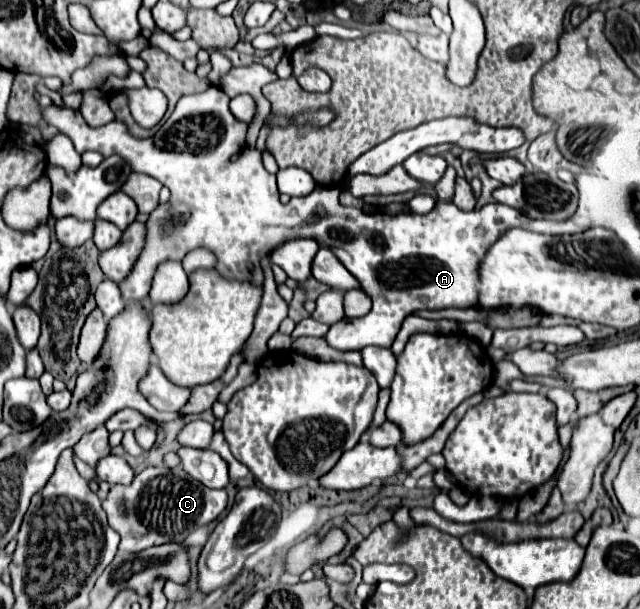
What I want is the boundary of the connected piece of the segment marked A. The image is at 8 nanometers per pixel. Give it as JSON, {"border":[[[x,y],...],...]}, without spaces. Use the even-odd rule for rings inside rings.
{"border":[[[210,86],[208,92],[200,92],[194,96],[184,96],[178,100],[176,114],[168,118],[160,130],[150,136],[150,138],[134,138],[126,126],[118,120],[112,120],[110,124],[92,128],[86,124],[82,118],[80,110],[72,108],[60,108],[60,106],[46,106],[42,108],[42,116],[48,124],[56,126],[62,134],[66,134],[74,148],[82,154],[84,150],[96,150],[104,158],[118,154],[126,164],[130,164],[132,172],[144,172],[154,178],[158,178],[164,186],[170,188],[170,200],[164,206],[154,210],[154,220],[152,214],[146,220],[146,238],[144,238],[144,248],[134,262],[134,268],[130,274],[118,282],[120,292],[124,302],[136,302],[148,298],[150,286],[152,286],[152,276],[158,268],[158,264],[166,260],[182,260],[190,250],[194,248],[208,248],[216,256],[216,272],[224,276],[226,280],[242,280],[242,282],[252,282],[260,286],[260,274],[254,274],[254,268],[260,268],[262,256],[270,256],[278,246],[282,246],[288,240],[294,238],[314,238],[320,246],[326,246],[334,252],[334,256],[352,272],[358,280],[364,292],[372,298],[372,310],[368,316],[362,318],[358,328],[360,340],[356,338],[354,342],[346,338],[344,326],[352,326],[338,322],[330,326],[326,340],[330,346],[342,350],[362,350],[368,344],[374,346],[386,346],[390,348],[402,320],[412,314],[414,310],[444,310],[444,308],[474,308],[478,306],[478,288],[480,288],[480,262],[484,260],[488,248],[510,228],[524,228],[532,230],[538,234],[550,234],[550,236],[560,236],[560,234],[578,234],[594,226],[604,224],[604,184],[596,184],[596,174],[582,172],[576,176],[576,186],[580,190],[580,206],[576,214],[564,222],[546,222],[546,220],[532,220],[518,210],[506,206],[506,204],[486,204],[480,210],[464,212],[456,208],[454,204],[438,204],[430,214],[398,214],[398,216],[388,216],[388,214],[370,214],[360,208],[352,206],[342,206],[338,202],[340,188],[336,186],[316,186],[312,194],[304,198],[290,198],[288,204],[282,204],[278,198],[278,188],[276,188],[276,178],[274,174],[266,172],[262,166],[261,153],[249,148],[246,144],[248,125],[232,116],[228,108],[230,98],[216,86]],[[202,146],[216,146],[202,152]],[[162,212],[162,220],[156,220],[156,216]]]}

